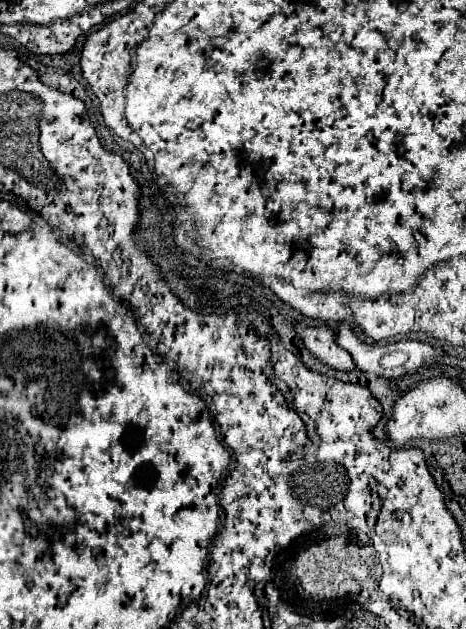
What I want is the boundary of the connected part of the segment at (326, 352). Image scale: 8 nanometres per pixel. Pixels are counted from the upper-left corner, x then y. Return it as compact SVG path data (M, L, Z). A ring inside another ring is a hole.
M295 324L295 330L301 336L301 340L305 340L305 348L311 350L325 364L329 364L337 370L353 370L355 368L355 364L353 364L351 356L347 354L347 350L343 350L335 342L335 332L331 332L329 326L303 328L303 326Z

